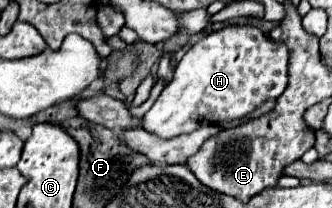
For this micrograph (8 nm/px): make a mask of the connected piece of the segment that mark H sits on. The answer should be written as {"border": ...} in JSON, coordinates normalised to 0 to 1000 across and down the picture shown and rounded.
{"border":[[[705,120],[633,159],[572,226],[530,313],[524,380],[428,563],[428,611],[488,668],[518,668],[608,601],[729,572],[801,476],[849,457],[867,399],[867,274],[855,207],[813,197],[783,139],[753,120]]]}

